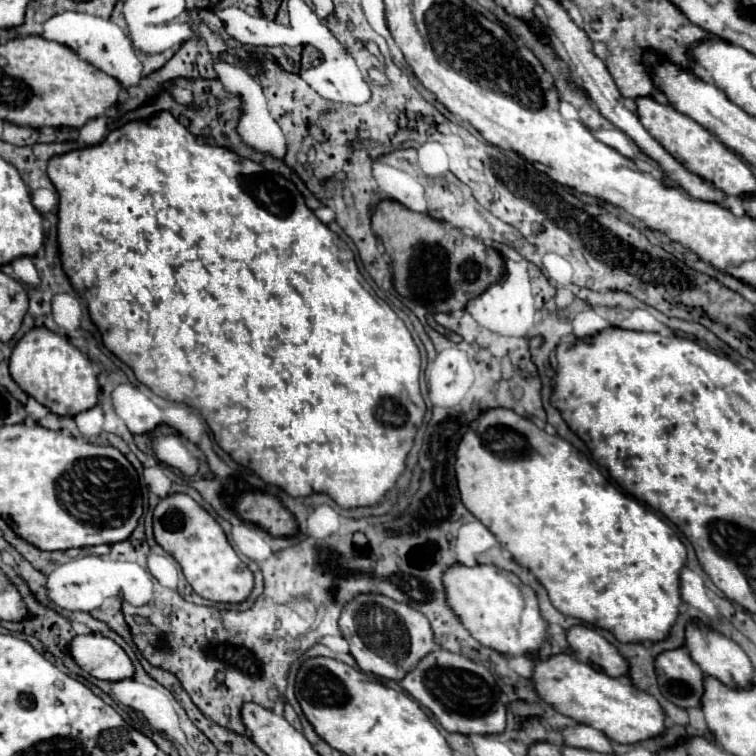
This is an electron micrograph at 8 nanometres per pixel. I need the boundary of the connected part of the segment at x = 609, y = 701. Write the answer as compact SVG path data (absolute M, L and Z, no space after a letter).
M567 654L537 662L533 682L541 698L547 700L557 712L601 730L613 742L635 744L665 734L665 712L651 694L635 688L621 678L611 678L591 664L573 660Z

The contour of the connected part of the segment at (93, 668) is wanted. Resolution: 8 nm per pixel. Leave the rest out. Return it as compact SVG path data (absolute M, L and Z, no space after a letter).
M101 634L75 636L69 652L85 672L99 680L119 682L135 676L135 666L125 650Z

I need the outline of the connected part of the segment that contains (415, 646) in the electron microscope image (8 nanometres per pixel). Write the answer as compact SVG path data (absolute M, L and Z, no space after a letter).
M363 594L353 598L345 606L339 626L359 668L387 680L403 680L405 674L411 672L415 664L437 646L431 624L421 612L379 594Z

